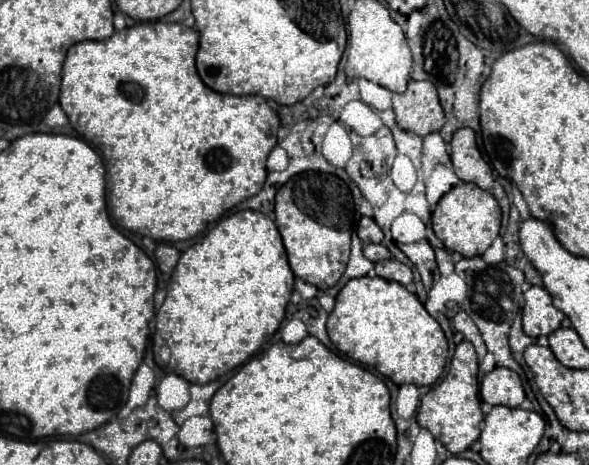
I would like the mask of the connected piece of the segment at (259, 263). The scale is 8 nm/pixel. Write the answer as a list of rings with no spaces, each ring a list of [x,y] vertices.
[[[254,209],[232,213],[214,225],[202,241],[182,253],[167,286],[166,298],[155,314],[154,352],[161,361],[160,349],[170,347],[172,359],[166,363],[170,371],[190,383],[208,383],[248,361],[264,339],[280,327],[292,291],[294,273],[288,267],[286,251],[274,221]]]

